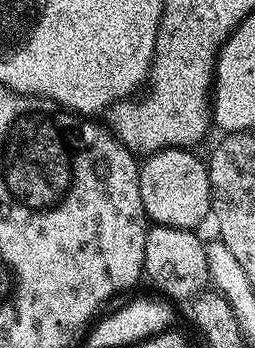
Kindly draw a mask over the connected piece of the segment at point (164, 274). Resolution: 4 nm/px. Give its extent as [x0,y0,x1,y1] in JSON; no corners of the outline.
[142,224,210,302]

